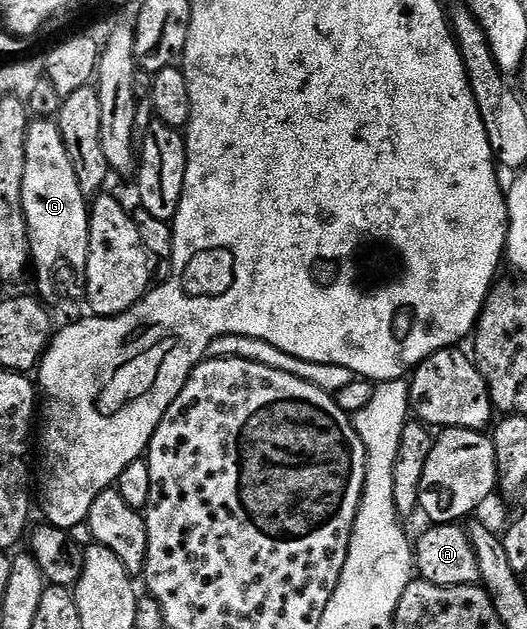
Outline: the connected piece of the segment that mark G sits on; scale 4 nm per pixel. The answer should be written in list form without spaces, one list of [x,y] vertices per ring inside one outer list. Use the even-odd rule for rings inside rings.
[[[35,118],[26,134],[22,208],[30,238],[32,275],[34,271],[38,278],[37,294],[47,304],[54,303],[61,295],[69,293],[77,275],[79,278],[86,274],[90,207],[87,197],[80,191],[80,181],[57,122],[50,119]]]

